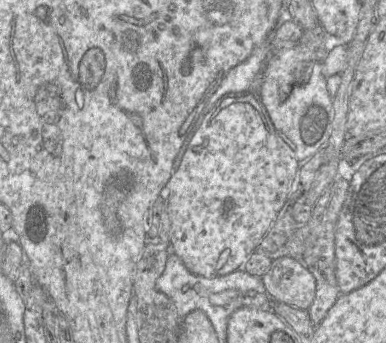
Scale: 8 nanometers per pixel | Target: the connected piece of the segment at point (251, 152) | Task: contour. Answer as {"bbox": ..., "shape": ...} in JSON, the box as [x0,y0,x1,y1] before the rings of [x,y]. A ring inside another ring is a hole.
{"bbox":[164,87,301,278],"shape":[[[258,87],[243,92],[223,95],[217,101],[219,101],[219,106],[214,112],[212,112],[211,107],[206,110],[198,125],[198,129],[195,131],[188,144],[178,169],[170,177],[164,194],[166,199],[166,209],[171,218],[171,252],[175,253],[182,260],[191,273],[208,278],[227,275],[241,269],[249,256],[258,249],[262,239],[267,234],[277,218],[278,213],[284,206],[288,195],[294,189],[299,168],[301,166],[301,162],[296,158],[292,147],[275,129],[261,102]]]}

